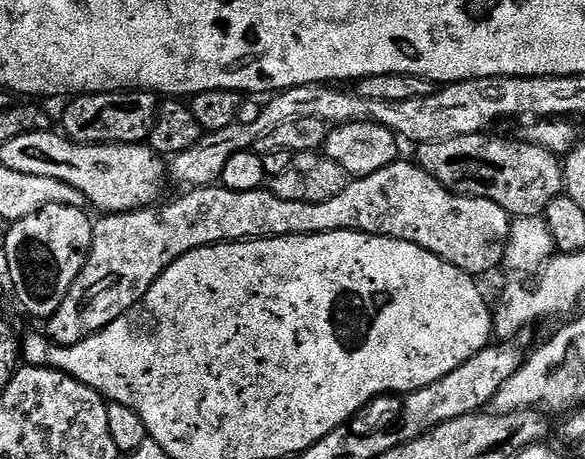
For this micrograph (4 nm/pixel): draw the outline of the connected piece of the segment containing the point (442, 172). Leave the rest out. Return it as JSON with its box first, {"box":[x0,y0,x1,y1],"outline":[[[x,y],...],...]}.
{"box":[415,132,564,219],"outline":[[[492,132],[454,136],[441,142],[421,142],[415,147],[415,161],[430,176],[455,194],[494,200],[513,219],[539,218],[550,200],[564,194],[561,159],[533,142],[495,138]]]}

